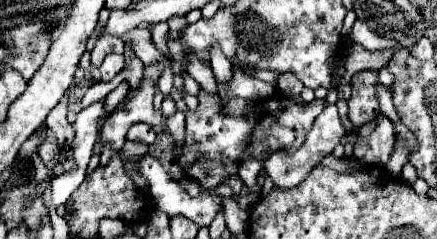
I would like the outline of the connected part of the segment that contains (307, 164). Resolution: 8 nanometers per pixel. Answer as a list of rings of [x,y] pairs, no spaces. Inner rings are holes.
[[[325,105],[325,109],[317,115],[317,119],[313,121],[313,129],[309,133],[305,133],[305,141],[299,149],[295,149],[293,153],[289,149],[279,149],[275,153],[271,153],[267,159],[265,159],[265,173],[267,177],[273,181],[273,185],[277,189],[293,189],[295,185],[299,185],[307,173],[329,153],[333,153],[335,145],[341,143],[341,139],[345,137],[345,127],[341,123],[341,117],[337,113],[337,107],[329,107]]]

